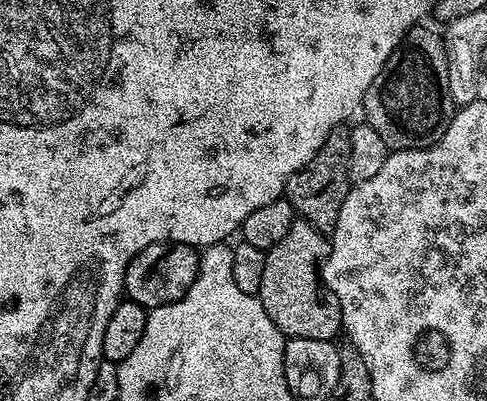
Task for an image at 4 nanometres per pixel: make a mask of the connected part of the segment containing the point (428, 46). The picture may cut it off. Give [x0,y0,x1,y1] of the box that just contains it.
[361,25,453,151]

